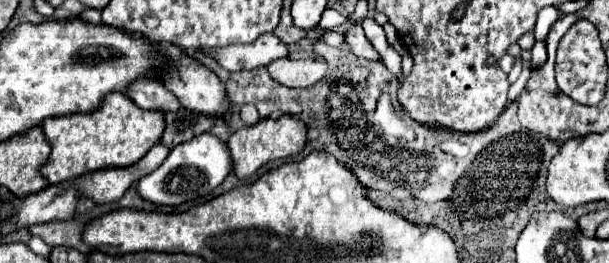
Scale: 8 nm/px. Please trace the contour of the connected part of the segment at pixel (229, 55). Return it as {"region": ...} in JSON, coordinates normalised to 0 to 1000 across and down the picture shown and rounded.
{"region":[[[437,125],[417,171],[371,179],[371,186],[355,186],[355,194],[348,186],[348,194],[335,194],[335,202],[355,217],[368,262],[391,270],[391,262],[440,255],[453,224],[473,217],[473,179],[463,156],[456,156],[453,133]]]}

